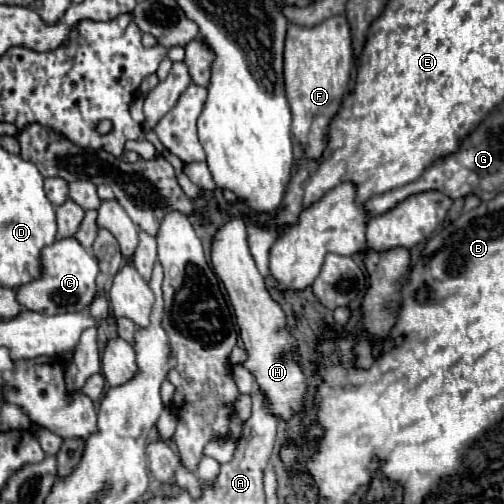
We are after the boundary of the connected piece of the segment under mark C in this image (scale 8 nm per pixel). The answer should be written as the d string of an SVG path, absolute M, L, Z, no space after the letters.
M74 237L60 239L52 243L50 247L44 249L42 253L42 277L34 279L28 285L22 285L16 289L20 305L32 311L56 315L56 313L66 313L66 311L84 311L90 307L94 301L98 287L96 287L96 277L100 275L100 267L96 257L86 251Z

